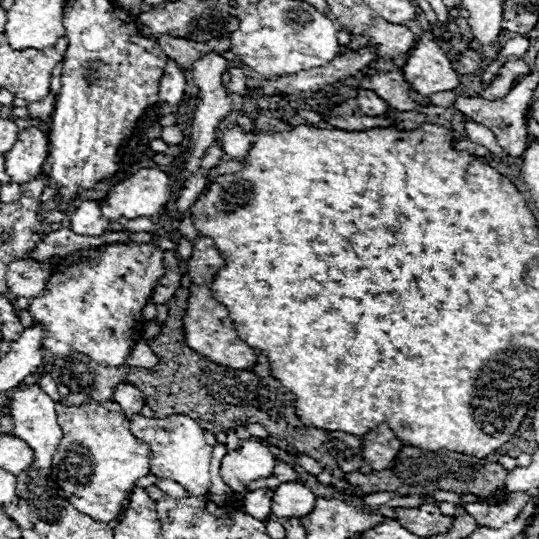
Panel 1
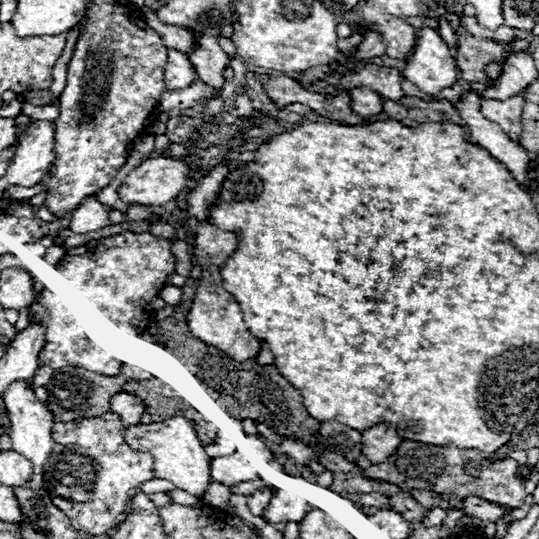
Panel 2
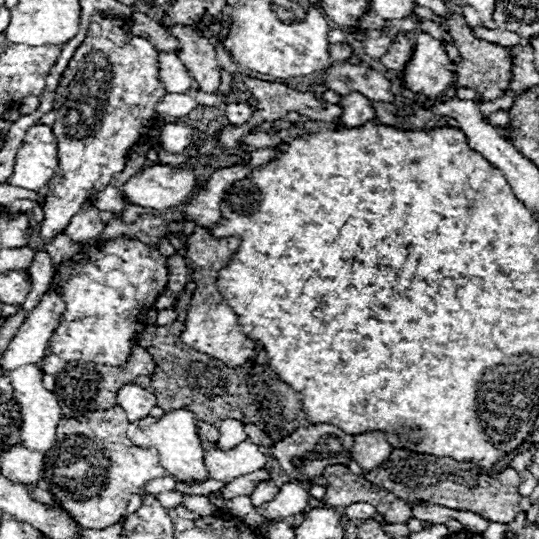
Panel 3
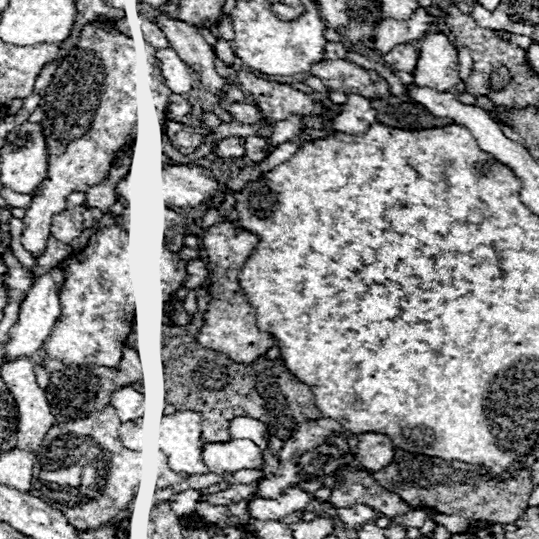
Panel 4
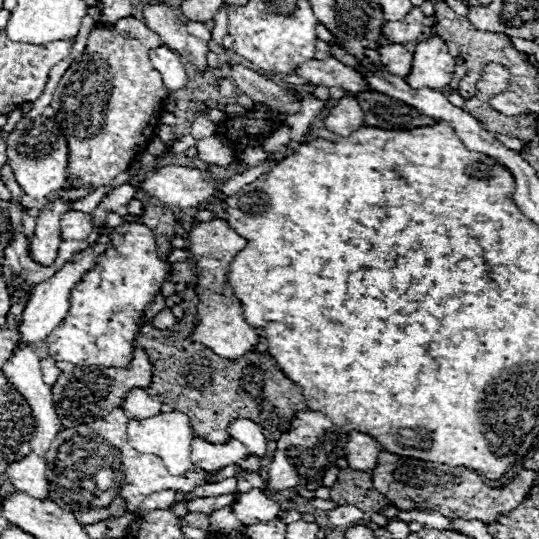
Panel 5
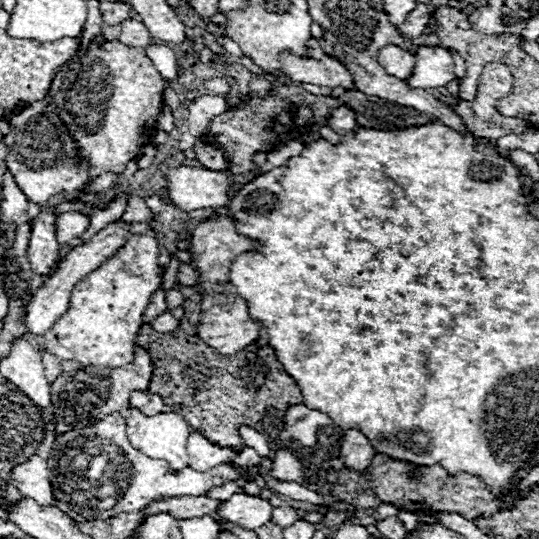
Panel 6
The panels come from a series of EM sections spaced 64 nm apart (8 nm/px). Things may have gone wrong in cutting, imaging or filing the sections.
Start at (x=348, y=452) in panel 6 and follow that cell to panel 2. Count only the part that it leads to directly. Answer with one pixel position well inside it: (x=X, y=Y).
(x=381, y=441)

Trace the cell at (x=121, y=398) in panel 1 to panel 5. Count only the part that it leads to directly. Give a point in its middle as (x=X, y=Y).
(x=138, y=405)

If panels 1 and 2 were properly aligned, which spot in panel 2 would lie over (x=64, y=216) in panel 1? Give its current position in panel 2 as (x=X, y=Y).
(x=66, y=213)

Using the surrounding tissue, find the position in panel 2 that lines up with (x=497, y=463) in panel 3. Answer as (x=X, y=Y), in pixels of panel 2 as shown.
(x=502, y=455)

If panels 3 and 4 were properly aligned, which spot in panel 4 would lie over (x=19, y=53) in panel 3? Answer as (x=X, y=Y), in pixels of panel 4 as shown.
(x=10, y=53)

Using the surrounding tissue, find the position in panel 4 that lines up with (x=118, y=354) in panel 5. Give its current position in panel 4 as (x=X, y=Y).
(x=110, y=354)

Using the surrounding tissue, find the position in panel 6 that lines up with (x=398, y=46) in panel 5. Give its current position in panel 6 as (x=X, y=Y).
(x=398, y=46)

